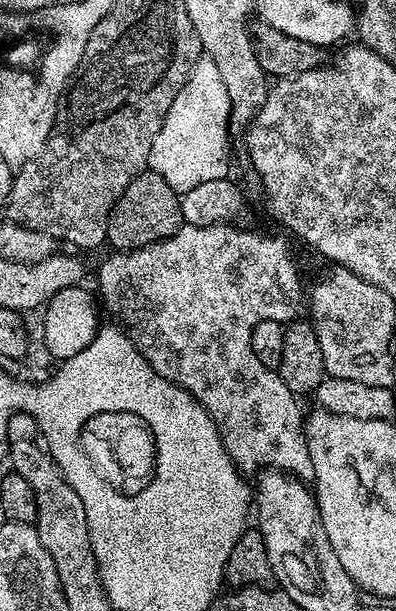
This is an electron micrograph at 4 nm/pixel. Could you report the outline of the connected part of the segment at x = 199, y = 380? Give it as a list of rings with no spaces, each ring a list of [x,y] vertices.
[[[231,223],[227,224],[211,224],[210,226],[206,226],[205,228],[199,228],[198,226],[194,226],[193,224],[184,224],[183,226],[177,228],[176,233],[173,236],[168,236],[164,240],[159,240],[158,242],[154,242],[153,244],[147,244],[146,246],[142,246],[141,248],[133,248],[130,252],[118,252],[113,251],[111,253],[112,256],[108,256],[104,261],[100,264],[100,296],[99,299],[102,301],[104,299],[104,304],[108,307],[108,312],[113,316],[115,323],[119,325],[119,327],[131,338],[132,343],[135,344],[136,348],[142,353],[144,356],[144,361],[151,366],[154,371],[159,374],[162,378],[166,378],[171,384],[176,384],[180,388],[185,388],[189,394],[196,399],[202,407],[206,410],[206,414],[210,414],[210,418],[214,422],[214,426],[218,430],[218,434],[222,438],[222,446],[226,450],[226,454],[232,459],[232,463],[236,465],[237,468],[240,469],[241,473],[249,474],[248,472],[252,472],[251,474],[256,474],[261,471],[260,469],[260,460],[280,460],[280,448],[284,448],[284,452],[288,452],[288,444],[284,444],[284,440],[292,440],[292,436],[296,436],[296,424],[301,427],[304,426],[305,417],[300,413],[300,404],[301,402],[298,399],[298,396],[290,391],[286,384],[283,382],[279,373],[276,370],[267,368],[266,366],[262,366],[262,362],[258,362],[258,358],[254,354],[254,350],[252,349],[252,335],[254,334],[254,326],[258,326],[258,322],[262,322],[263,320],[279,320],[281,322],[289,322],[297,319],[298,313],[296,312],[300,308],[300,276],[296,273],[296,264],[292,261],[292,256],[288,253],[288,246],[284,242],[283,238],[280,236],[267,236],[264,232],[251,232],[248,228],[232,228]]]

